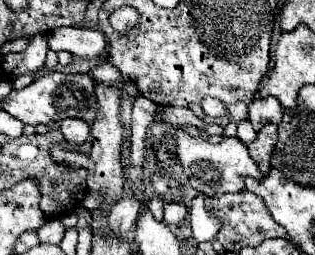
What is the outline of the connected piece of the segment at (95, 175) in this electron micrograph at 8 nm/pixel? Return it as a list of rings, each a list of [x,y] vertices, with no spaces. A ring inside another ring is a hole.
[[[95,82],[95,96],[97,96],[97,104],[99,104],[101,112],[97,112],[97,120],[91,124],[91,136],[93,136],[91,154],[81,154],[77,150],[69,152],[67,148],[55,144],[51,148],[51,160],[55,160],[57,164],[63,164],[63,166],[83,166],[89,172],[87,188],[91,192],[103,192],[103,204],[99,208],[99,212],[105,212],[111,208],[113,202],[117,202],[121,198],[121,192],[123,192],[123,168],[119,164],[121,142],[123,142],[123,126],[119,122],[121,98],[113,86],[107,86],[101,82]]]

